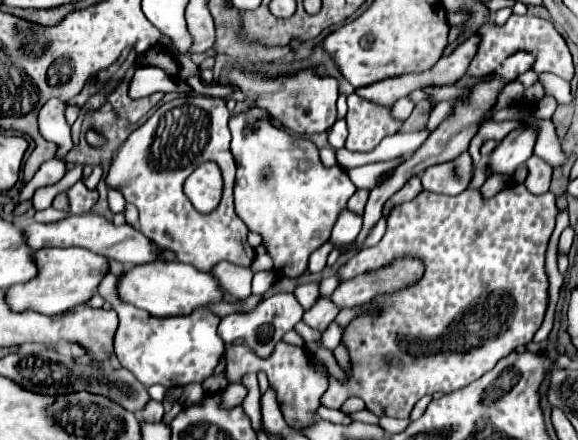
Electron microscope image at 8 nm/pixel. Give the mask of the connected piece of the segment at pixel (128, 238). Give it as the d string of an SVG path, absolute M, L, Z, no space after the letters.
M86 213L86 215L70 215L68 219L62 219L58 223L28 223L24 227L24 237L26 243L32 251L44 249L44 247L84 247L88 251L94 251L98 255L116 259L124 265L136 265L144 261L154 261L156 251L160 247L152 245L148 237L144 237L140 231L130 227L128 223L122 227L116 227L112 221L104 219L102 215L96 213Z

